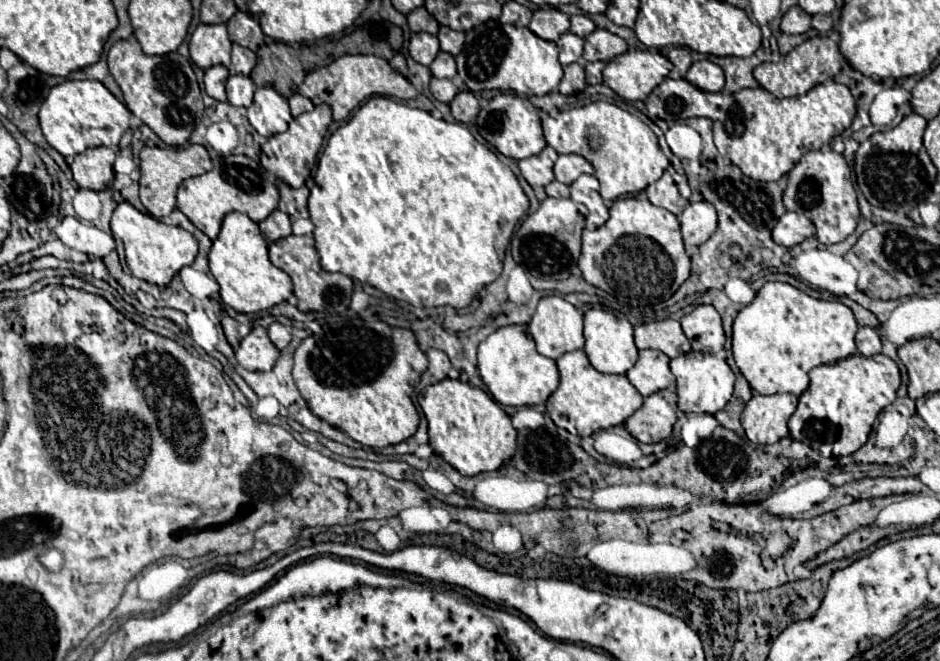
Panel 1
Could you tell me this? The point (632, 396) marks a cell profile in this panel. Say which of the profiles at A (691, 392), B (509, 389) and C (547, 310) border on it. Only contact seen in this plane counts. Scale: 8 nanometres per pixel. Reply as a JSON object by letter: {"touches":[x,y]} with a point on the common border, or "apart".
{"A":"apart","B":{"touches":[558,384]},"C":{"touches":[568,351]}}

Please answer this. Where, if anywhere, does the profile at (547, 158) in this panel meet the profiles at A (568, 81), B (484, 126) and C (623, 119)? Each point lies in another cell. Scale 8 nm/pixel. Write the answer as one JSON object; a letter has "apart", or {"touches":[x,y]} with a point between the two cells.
{"A":"apart","B":{"touches":[532,155]},"C":{"touches":[553,148]}}

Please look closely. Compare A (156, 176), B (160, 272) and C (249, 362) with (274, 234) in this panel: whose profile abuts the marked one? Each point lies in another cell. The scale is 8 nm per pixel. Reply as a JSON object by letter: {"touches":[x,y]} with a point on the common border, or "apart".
{"A":"apart","B":"apart","C":"apart"}

